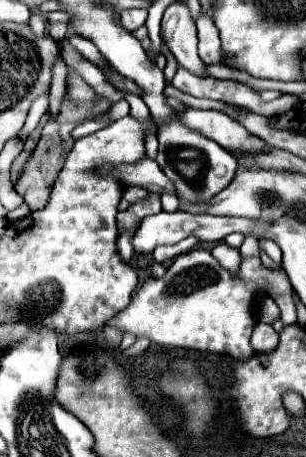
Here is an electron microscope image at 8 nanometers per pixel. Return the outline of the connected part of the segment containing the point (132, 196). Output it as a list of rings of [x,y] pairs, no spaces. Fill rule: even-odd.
[[[129,186],[129,188],[125,190],[125,194],[123,194],[123,198],[121,198],[119,210],[127,210],[131,204],[135,204],[135,202],[147,198],[147,196],[149,196],[149,192],[147,192],[145,188],[141,188],[141,186]]]

